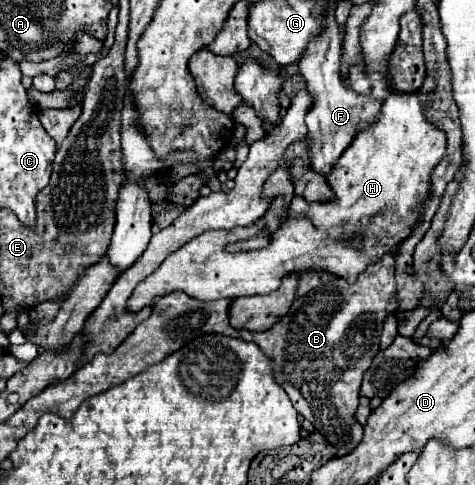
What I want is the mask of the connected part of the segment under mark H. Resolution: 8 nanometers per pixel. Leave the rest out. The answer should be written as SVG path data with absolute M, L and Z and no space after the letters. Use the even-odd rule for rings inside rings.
M391 91L391 95L389 95L389 97L387 97L387 99L383 101L383 105L381 105L381 111L379 111L379 117L377 117L377 119L375 119L375 121L373 121L373 123L371 123L369 127L365 127L365 129L361 129L361 131L359 131L359 133L355 135L355 139L351 141L351 145L349 145L349 147L347 147L347 149L343 151L343 155L341 155L341 157L339 157L339 161L335 163L335 167L333 167L333 173L331 173L331 175L327 177L327 181L329 181L329 185L333 187L333 193L335 193L335 201L333 201L333 203L307 203L305 199L301 199L301 197L297 197L297 195L295 195L295 197L293 197L293 201L291 201L291 205L289 205L289 211L285 211L285 213L283 213L283 209L281 209L281 201L277 199L277 201L275 201L275 209L273 209L273 205L271 205L271 207L269 207L269 211L267 211L267 213L263 215L263 219L259 219L259 221L257 221L257 223L255 223L253 227L245 227L245 229L243 229L243 227L239 227L239 229L233 229L233 231L209 231L209 233L205 233L205 235L199 235L197 239L193 239L193 241L189 241L189 243L187 243L185 247L181 247L181 249L177 249L175 253L171 253L171 255L169 255L169 257L167 257L167 259L165 259L165 261L161 263L161 267L159 267L159 269L157 269L157 271L155 271L153 275L149 275L149 279L145 279L145 281L143 281L143 283L141 283L141 285L139 285L139 287L137 287L135 291L133 291L133 295L131 295L131 299L129 299L129 311L139 311L139 309L143 309L145 305L153 305L153 303L155 303L155 297L163 297L163 295L167 295L167 293L171 293L171 291L185 291L187 295L191 295L191 297L195 297L195 299L201 299L201 301L213 301L213 299L225 299L225 297L229 297L229 299L233 299L233 297L245 297L245 295L265 295L265 293L271 293L271 291L275 291L275 289L277 289L277 287L281 285L281 277L283 277L283 275L287 275L287 273L301 273L301 271L307 271L307 269L317 269L317 267L321 267L321 269L325 269L325 271L331 271L331 273L335 273L335 275L339 275L339 277L343 277L343 279L347 279L349 283L353 283L353 281L357 279L357 275L359 275L359 271L363 271L363 269L365 269L365 267L367 267L367 265L369 265L371 261L377 261L377 259L379 259L381 255L383 255L383 251L385 251L385 249L393 253L393 251L395 251L395 247L397 247L397 243L399 243L401 239L405 239L405 237L409 235L409 231L411 231L411 227L413 227L413 225L417 223L417 219L419 219L419 213L417 213L417 211L419 211L419 209L417 209L419 205L417 205L417 203L423 203L423 201L425 201L425 199L429 197L429 175L431 175L431 171L433 171L433 167L435 167L435 165L437 165L437 163L439 163L439 161L441 161L441 159L445 157L445 139L447 139L447 135L445 135L445 131L441 131L441 129L439 129L437 125L433 125L433 123L431 123L431 121L427 119L427 115L425 115L425 105L421 103L421 97L423 97L423 95L421 95L421 91L413 91L413 93L399 93L399 91ZM383 213L389 213L389 215L391 215L391 219L373 219L373 217L377 217L377 215L383 215ZM263 223L267 223L267 225L269 225L269 231L273 231L273 229L275 229L275 231L271 233L271 235L273 235L273 239L271 239L271 243L269 243L269 247L265 247L265 249L257 249L257 251L245 251L245 253L227 253L227 251L223 249L223 247L225 247L227 243L233 243L233 241L239 241L239 239L247 239L249 235L255 235L255 231L257 231L257 229L259 229L259 227L261 227ZM357 233L361 233L361 235L363 235L363 241L365 241L365 247L363 247L363 251L355 251L353 247L349 247L349 245L345 245L345 243L341 243L341 241L343 241L345 237L351 237L351 235L357 235Z

